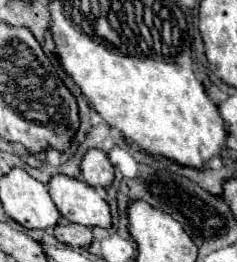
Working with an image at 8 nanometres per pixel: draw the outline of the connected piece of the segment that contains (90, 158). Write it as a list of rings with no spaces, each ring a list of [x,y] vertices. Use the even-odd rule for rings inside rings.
[[[92,149],[84,155],[82,163],[82,179],[90,185],[90,187],[104,187],[108,189],[114,183],[114,165],[110,163],[108,155]]]

